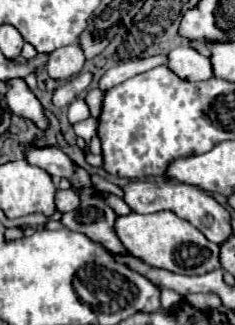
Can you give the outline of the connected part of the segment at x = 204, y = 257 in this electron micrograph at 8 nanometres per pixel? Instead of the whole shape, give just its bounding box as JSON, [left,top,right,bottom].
[113,212,219,274]

